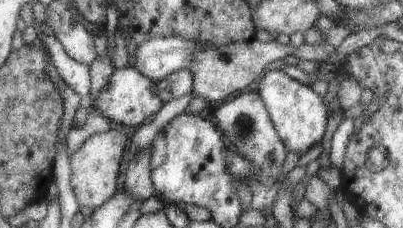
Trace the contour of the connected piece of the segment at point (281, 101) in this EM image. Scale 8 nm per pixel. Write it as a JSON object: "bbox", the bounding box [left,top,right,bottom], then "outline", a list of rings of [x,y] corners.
{"bbox":[257,70,329,155],"outline":[[[280,70],[263,71],[257,79],[260,79],[257,92],[263,97],[271,119],[286,144],[287,151],[303,155],[309,148],[321,143],[329,114],[327,104],[322,101],[322,97],[310,86],[288,77]]]}

